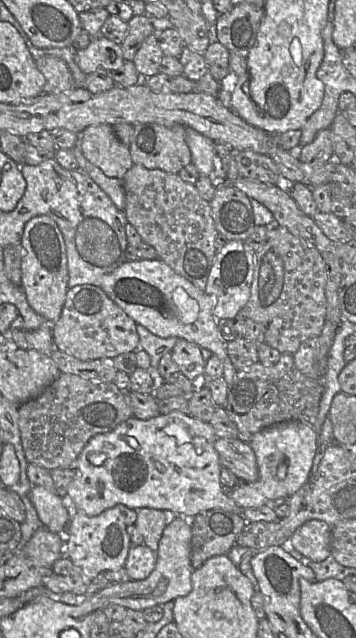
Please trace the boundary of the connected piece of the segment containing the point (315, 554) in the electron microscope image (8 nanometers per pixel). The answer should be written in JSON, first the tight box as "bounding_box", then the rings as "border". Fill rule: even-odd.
{"bounding_box":[291,520,331,562],"border":[[[309,520],[291,536],[294,549],[313,562],[325,560],[331,554],[331,526],[321,520]]]}

